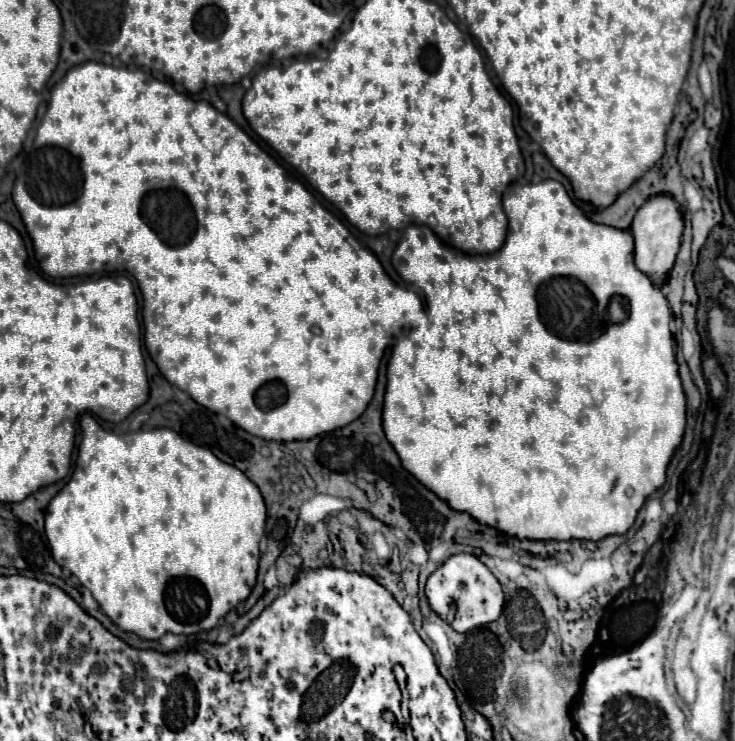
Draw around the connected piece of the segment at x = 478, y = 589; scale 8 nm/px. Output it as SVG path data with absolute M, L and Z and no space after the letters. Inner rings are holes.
M458 553L458 555L452 555L448 561L444 561L428 577L426 597L428 597L430 607L460 633L466 633L474 627L496 621L500 617L502 605L504 605L504 593L502 593L498 579L476 555L470 555L470 553ZM454 601L456 601L456 613L450 621L450 609L452 609L450 603L454 603Z

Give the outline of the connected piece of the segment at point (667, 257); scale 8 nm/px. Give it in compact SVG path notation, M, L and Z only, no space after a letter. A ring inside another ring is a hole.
M660 193L650 197L636 213L632 227L630 227L634 241L636 241L636 267L644 273L648 273L658 285L664 283L668 271L674 265L674 259L680 249L680 237L684 231L684 219L680 213L678 203L672 195Z

